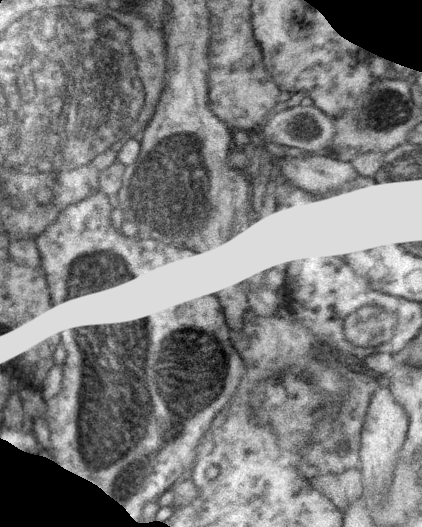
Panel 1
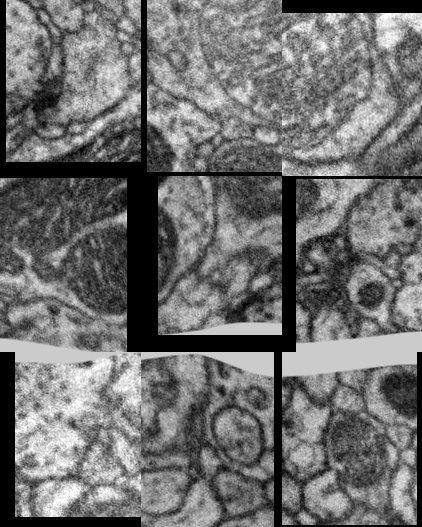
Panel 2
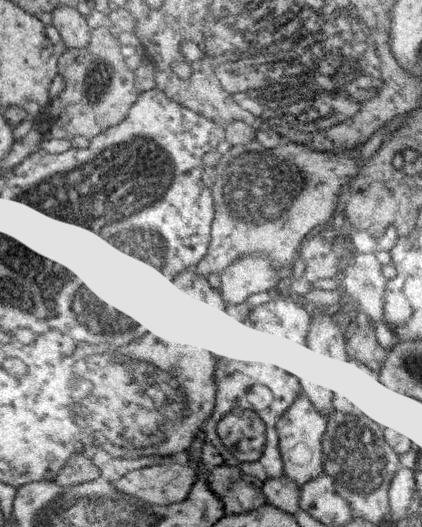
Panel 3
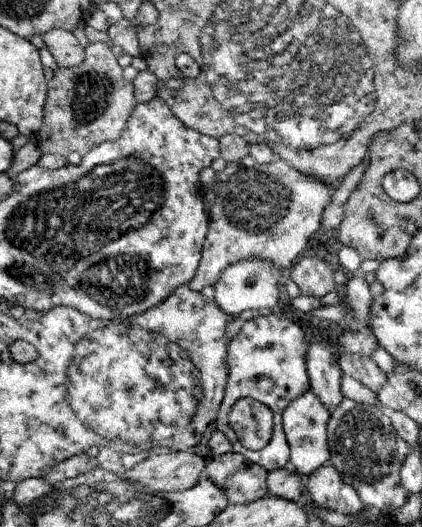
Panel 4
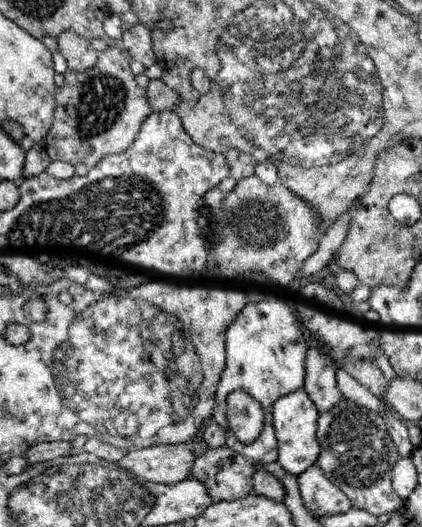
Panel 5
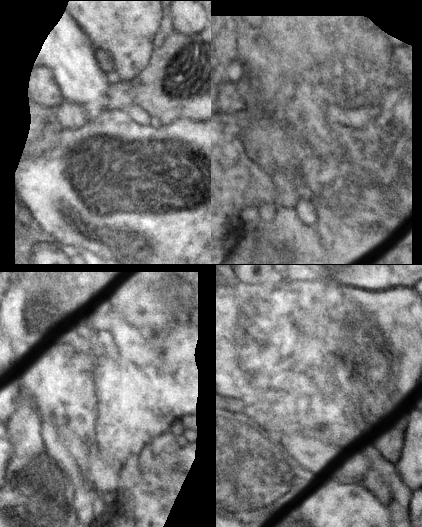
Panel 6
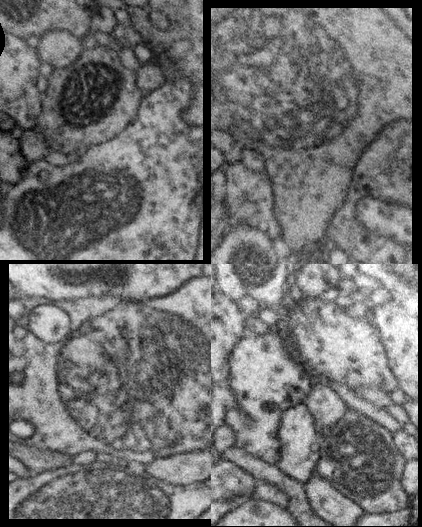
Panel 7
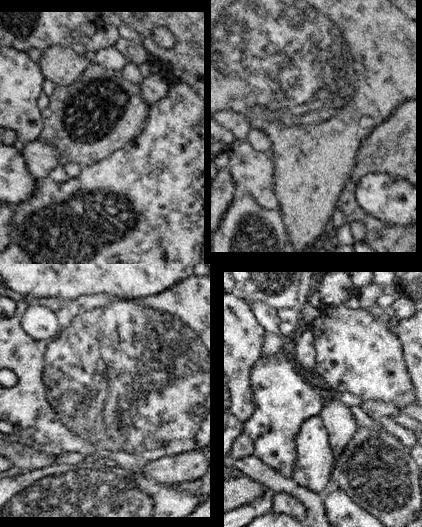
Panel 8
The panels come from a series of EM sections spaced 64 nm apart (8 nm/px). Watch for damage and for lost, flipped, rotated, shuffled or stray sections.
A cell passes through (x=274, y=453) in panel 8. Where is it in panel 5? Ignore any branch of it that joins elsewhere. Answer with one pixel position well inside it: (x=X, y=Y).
(x=266, y=350)

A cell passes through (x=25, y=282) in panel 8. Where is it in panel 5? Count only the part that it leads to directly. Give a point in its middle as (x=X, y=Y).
(x=126, y=243)

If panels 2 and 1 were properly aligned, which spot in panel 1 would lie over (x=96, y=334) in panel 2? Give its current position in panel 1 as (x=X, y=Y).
(x=241, y=403)

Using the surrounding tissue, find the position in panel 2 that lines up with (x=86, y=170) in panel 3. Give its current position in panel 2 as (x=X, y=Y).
(x=83, y=154)

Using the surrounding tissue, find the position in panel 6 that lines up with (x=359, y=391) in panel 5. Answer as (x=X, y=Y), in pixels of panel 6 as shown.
(x=60, y=445)

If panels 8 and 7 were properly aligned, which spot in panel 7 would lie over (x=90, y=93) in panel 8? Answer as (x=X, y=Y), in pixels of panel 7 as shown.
(x=88, y=78)

